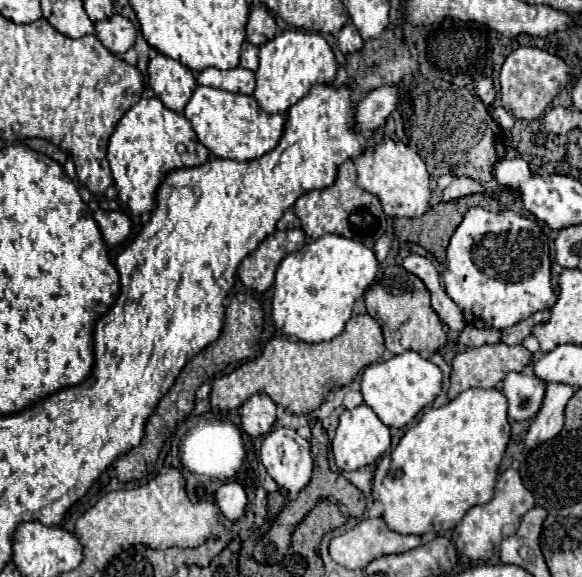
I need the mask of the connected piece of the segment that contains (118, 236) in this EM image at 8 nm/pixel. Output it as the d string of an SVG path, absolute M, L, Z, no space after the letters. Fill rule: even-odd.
M98 211L94 213L94 221L98 223L106 245L116 245L130 233L130 219L120 211Z

